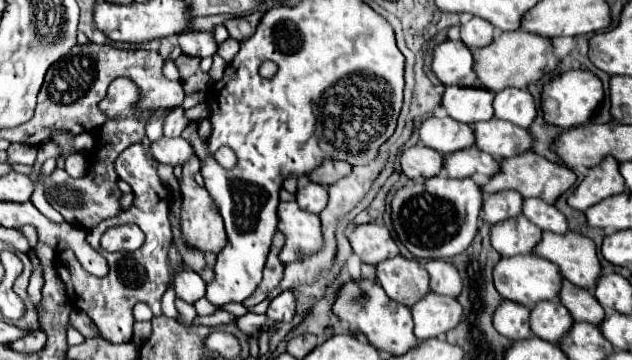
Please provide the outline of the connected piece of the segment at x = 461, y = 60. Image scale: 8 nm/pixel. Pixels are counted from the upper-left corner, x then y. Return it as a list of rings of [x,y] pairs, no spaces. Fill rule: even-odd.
[[[445,40],[439,44],[433,52],[431,68],[445,86],[473,86],[477,80],[473,70],[473,54],[463,42]]]

